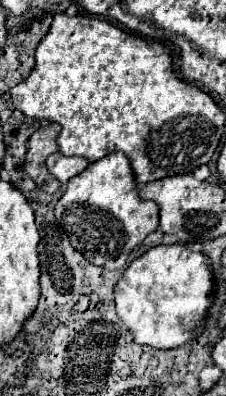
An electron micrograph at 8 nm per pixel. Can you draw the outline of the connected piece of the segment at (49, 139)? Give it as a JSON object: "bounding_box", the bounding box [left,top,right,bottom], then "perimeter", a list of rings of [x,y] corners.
{"bounding_box":[24,123,62,195],"perimeter":[[[48,123],[40,127],[36,133],[32,133],[32,137],[28,139],[28,151],[24,161],[24,171],[34,179],[34,183],[44,193],[50,193],[50,195],[62,187],[58,179],[54,179],[44,165],[46,157],[58,151],[58,145],[56,145],[58,133],[60,133],[60,125],[56,123]]]}

